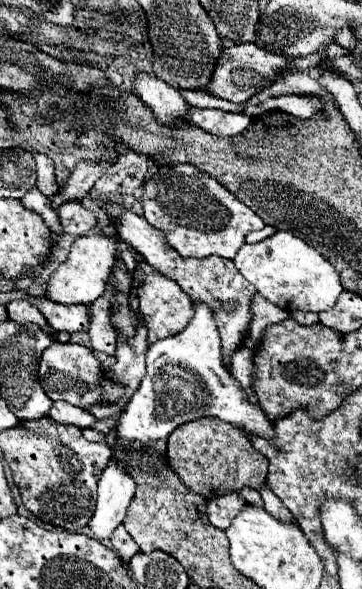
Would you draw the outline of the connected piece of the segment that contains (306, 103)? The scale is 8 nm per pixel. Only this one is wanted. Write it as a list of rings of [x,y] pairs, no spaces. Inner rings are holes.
[[[291,94],[265,100],[265,102],[259,104],[259,108],[266,111],[284,111],[296,118],[311,118],[321,108],[321,104],[319,104],[319,100],[316,98],[307,98]]]

